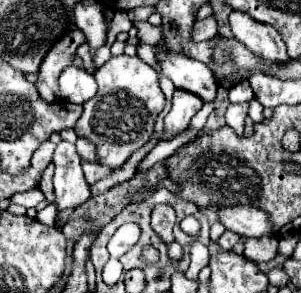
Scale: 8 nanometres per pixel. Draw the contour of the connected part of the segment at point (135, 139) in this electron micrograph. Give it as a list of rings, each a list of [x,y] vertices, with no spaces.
[[[112,56],[96,70],[94,78],[98,82],[98,94],[84,104],[84,112],[74,126],[74,132],[96,146],[98,164],[116,170],[150,140],[166,98],[158,86],[156,70],[138,56]]]

